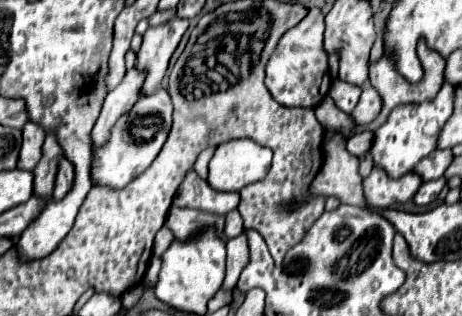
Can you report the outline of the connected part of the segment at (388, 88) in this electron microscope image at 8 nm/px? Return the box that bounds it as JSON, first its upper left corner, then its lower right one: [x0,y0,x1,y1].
[345,39,446,141]

